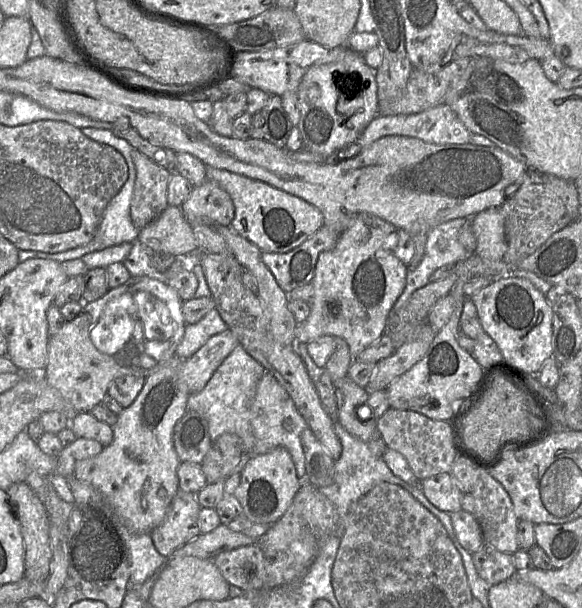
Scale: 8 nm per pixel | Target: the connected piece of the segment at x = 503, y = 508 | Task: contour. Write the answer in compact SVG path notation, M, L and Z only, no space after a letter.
M477 469L478 478L472 496L475 503L474 516L482 529L484 542L500 552L514 554L519 549L517 542L519 519L514 512L512 500L501 483L490 475L489 470Z

